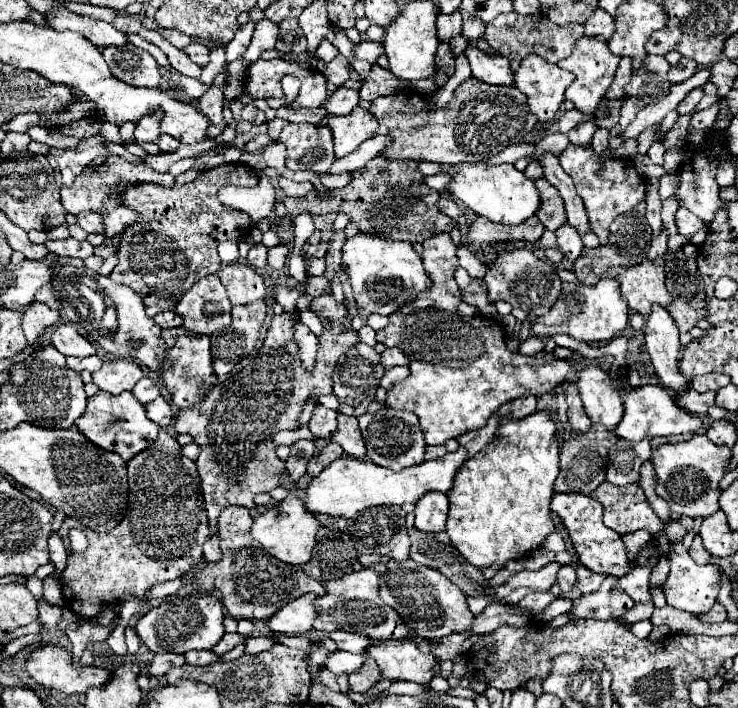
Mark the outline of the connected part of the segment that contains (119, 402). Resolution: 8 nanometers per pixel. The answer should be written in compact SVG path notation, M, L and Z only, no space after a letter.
M98 391L94 397L88 399L84 415L78 417L74 425L94 445L118 453L124 463L128 463L140 451L148 449L156 441L160 431L160 427L146 417L144 405L130 391L124 391L120 395L108 395L106 391Z

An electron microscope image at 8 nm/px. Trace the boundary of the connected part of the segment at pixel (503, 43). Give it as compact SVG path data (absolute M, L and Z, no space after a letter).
M512 11L512 13L498 15L490 25L486 25L486 35L484 37L500 55L510 59L512 69L516 71L520 67L520 61L530 53L536 53L550 63L558 63L560 59L568 57L570 51L574 49L576 41L584 35L582 31L584 31L582 25L560 27L560 25L552 23L550 19L546 19L544 15L520 15L520 13Z

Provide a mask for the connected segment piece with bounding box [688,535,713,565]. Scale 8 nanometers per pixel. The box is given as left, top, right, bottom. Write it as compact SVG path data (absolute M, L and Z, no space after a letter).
M697 535L691 547L689 548L689 555L699 564L708 564L713 557L704 549L701 538Z

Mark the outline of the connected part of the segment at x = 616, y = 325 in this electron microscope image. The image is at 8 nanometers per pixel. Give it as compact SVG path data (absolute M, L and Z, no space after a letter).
M600 279L596 285L584 285L584 283L562 283L562 293L556 305L548 311L548 315L554 317L568 317L560 325L548 325L542 317L538 317L532 325L532 333L536 337L550 337L554 333L566 333L578 341L610 341L620 331L628 327L628 305L624 299L620 299L620 285L614 279Z

